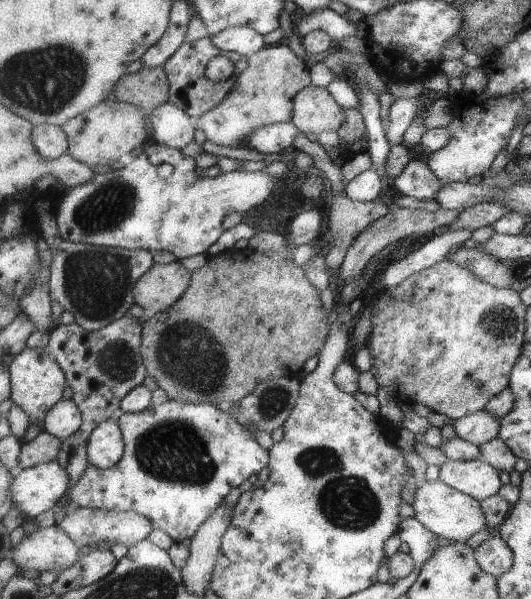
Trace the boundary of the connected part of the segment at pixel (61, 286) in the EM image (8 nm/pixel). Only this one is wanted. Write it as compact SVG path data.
M51 199L36 202L39 226L53 249L52 300L77 315L79 324L89 332L108 327L131 312L136 302L138 282L156 265L155 253L149 249L100 247L66 241L60 235L56 203Z

